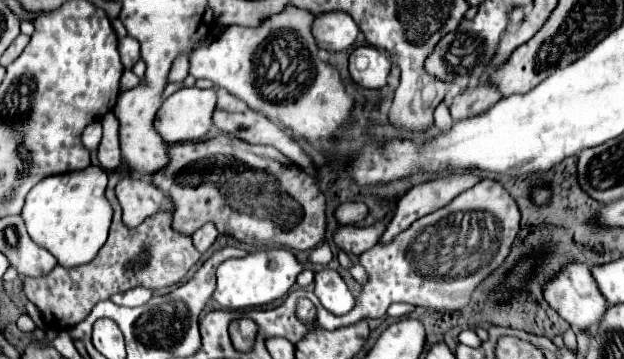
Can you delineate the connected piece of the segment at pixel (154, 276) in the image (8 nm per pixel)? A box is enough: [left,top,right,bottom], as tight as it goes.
[24,189,200,331]

